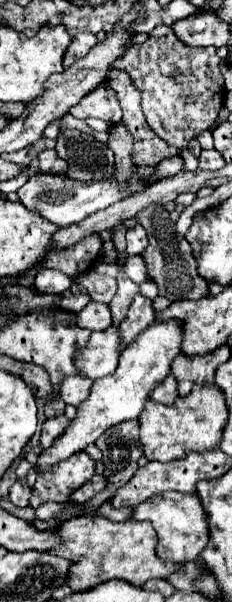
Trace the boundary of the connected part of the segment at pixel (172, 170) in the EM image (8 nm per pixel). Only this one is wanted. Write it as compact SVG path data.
M176 154L176 156L164 158L162 162L154 164L152 168L154 168L154 172L150 174L150 178L140 178L140 174L134 170L132 176L124 184L118 184L118 170L116 168L108 178L102 178L100 182L80 182L80 180L72 180L72 178L52 178L52 176L36 174L18 190L18 196L20 196L20 202L24 206L44 214L44 218L48 218L56 226L64 228L64 226L82 222L90 214L96 214L98 210L104 210L104 208L112 206L114 202L120 202L120 200L130 198L134 194L140 194L144 188L148 188L164 178L176 176L178 172L184 170L184 158L180 154Z

